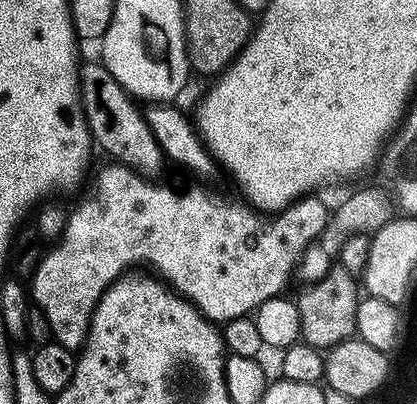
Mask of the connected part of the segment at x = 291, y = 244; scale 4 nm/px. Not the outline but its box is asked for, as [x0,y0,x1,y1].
[28,162,331,352]

